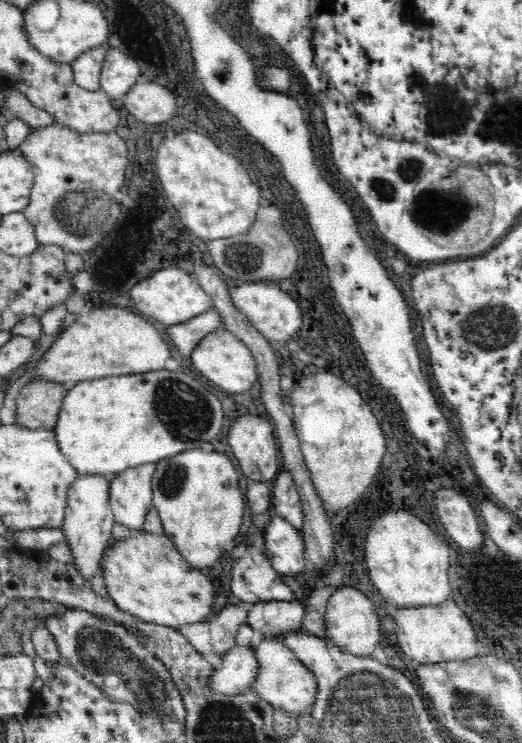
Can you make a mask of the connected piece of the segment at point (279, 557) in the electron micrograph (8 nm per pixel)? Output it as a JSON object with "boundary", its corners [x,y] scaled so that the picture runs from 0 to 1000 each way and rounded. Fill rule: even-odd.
{"boundary":[[[525,694],[510,708],[506,724],[506,744],[538,775],[557,777],[582,767],[586,734],[577,713],[536,694]]]}

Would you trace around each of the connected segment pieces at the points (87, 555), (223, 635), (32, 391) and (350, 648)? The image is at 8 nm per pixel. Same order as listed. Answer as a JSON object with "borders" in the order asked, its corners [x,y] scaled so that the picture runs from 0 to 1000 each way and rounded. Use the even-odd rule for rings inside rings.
{"borders":[[[[190,638],[149,642],[130,659],[130,677],[117,708],[126,732],[142,742],[140,762],[176,783],[207,735],[220,694],[209,678],[213,642]]],[[[464,809],[456,813],[435,813],[400,836],[402,867],[425,884],[452,868],[452,855],[460,840],[473,837],[477,816]]],[[[61,510],[33,532],[31,571],[54,577],[103,579],[134,518]]],[[[674,789],[646,790],[625,816],[625,849],[621,860],[636,860],[648,871],[678,882],[713,883],[728,867],[728,829],[716,824],[716,810]]]]}

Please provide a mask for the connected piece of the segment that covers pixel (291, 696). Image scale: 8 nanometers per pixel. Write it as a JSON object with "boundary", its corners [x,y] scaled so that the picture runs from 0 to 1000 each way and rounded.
{"boundary":[[[511,859],[483,873],[498,892],[498,902],[490,915],[479,921],[481,929],[490,930],[502,941],[513,942],[513,946],[538,952],[554,962],[571,965],[594,961],[609,934],[602,906],[540,863]]]}

